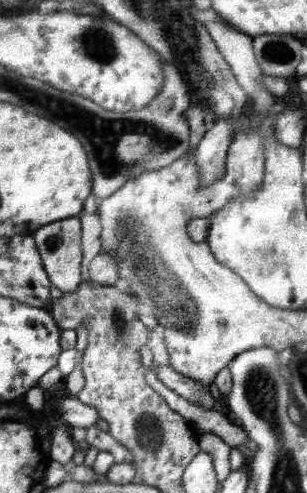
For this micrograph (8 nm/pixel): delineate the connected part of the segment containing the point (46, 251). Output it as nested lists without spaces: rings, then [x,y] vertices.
[[[78,216],[60,219],[39,227],[32,235],[51,283],[63,291],[75,291],[84,277],[82,273],[82,225]]]

